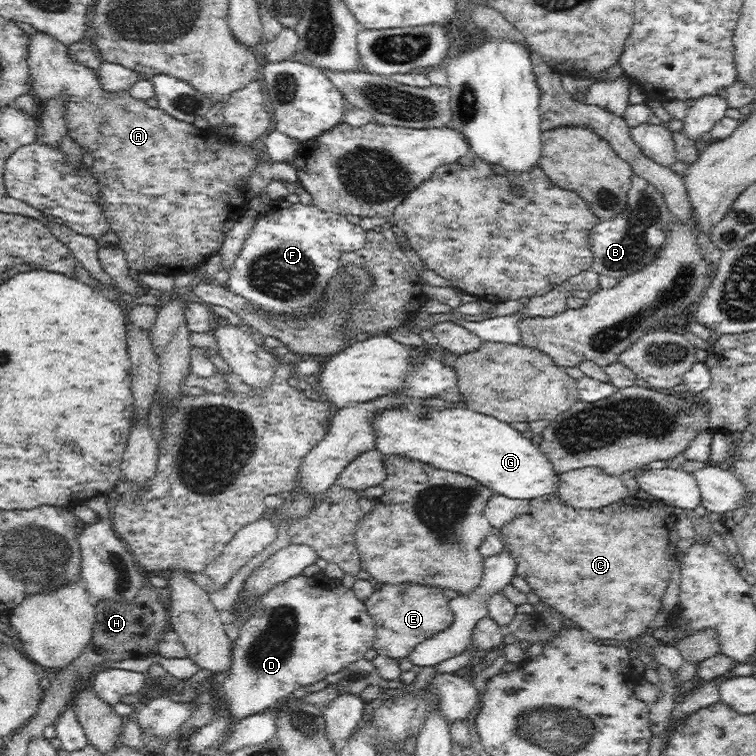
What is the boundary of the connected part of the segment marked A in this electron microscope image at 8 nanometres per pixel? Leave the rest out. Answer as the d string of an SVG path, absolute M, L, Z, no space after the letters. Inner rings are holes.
M29 31L27 63L32 82L31 86L38 95L40 101L44 101L40 107L44 106L48 103L48 100L52 100L52 98L65 98L65 100L69 100L68 104L66 104L68 108L66 108L66 112L64 112L67 134L70 135L78 145L82 146L84 151L90 152L95 158L90 169L92 175L98 180L98 185L100 185L100 200L98 201L100 201L100 205L102 205L102 211L104 211L104 216L108 221L109 229L117 235L117 238L120 238L120 246L126 253L130 268L140 273L162 273L176 276L177 274L197 269L199 264L204 264L210 256L219 252L226 238L226 234L232 230L234 221L248 209L248 199L245 199L245 186L248 183L249 176L254 173L254 168L260 161L258 153L252 149L252 146L245 145L243 142L238 142L237 138L230 136L228 136L228 140L220 140L215 134L213 135L211 133L211 128L208 129L196 123L190 124L183 120L176 120L176 118L170 116L160 107L148 107L145 101L132 98L126 91L106 93L106 91L100 87L97 73L91 68L86 68L83 64L75 62L67 53L67 45L46 32Z

